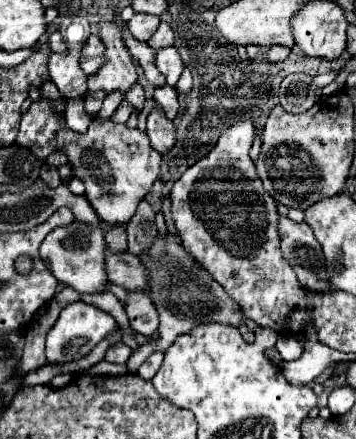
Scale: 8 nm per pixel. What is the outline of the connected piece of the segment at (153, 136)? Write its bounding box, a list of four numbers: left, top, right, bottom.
[146,107,176,155]

